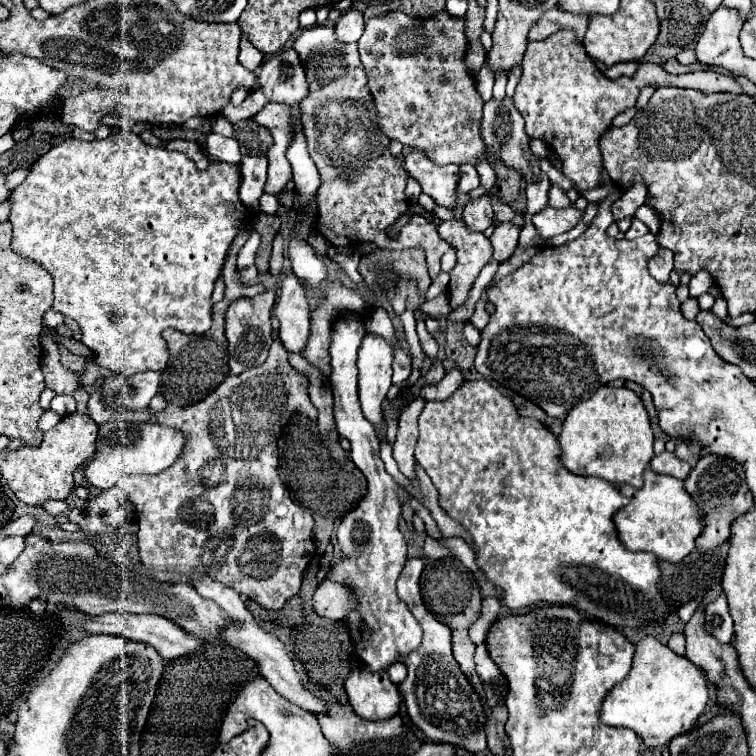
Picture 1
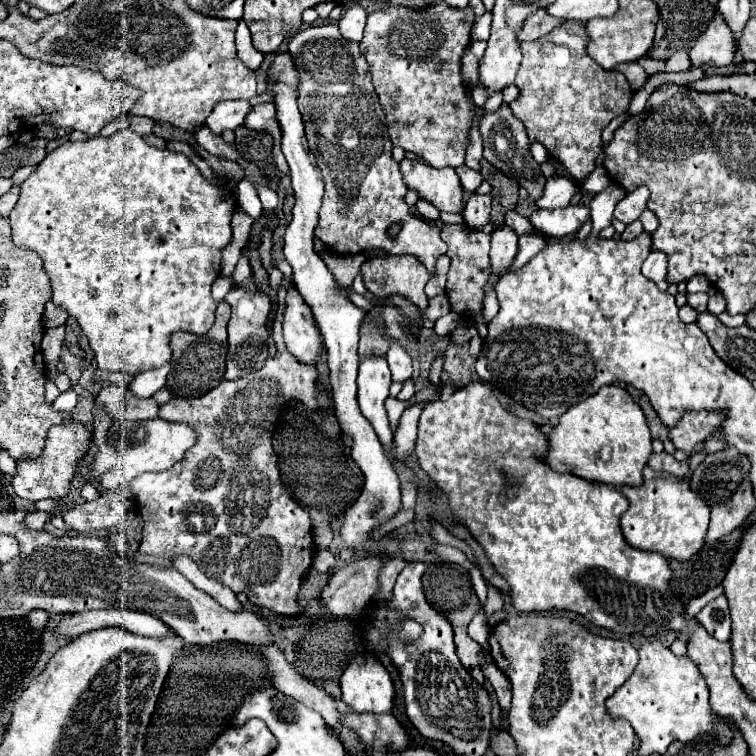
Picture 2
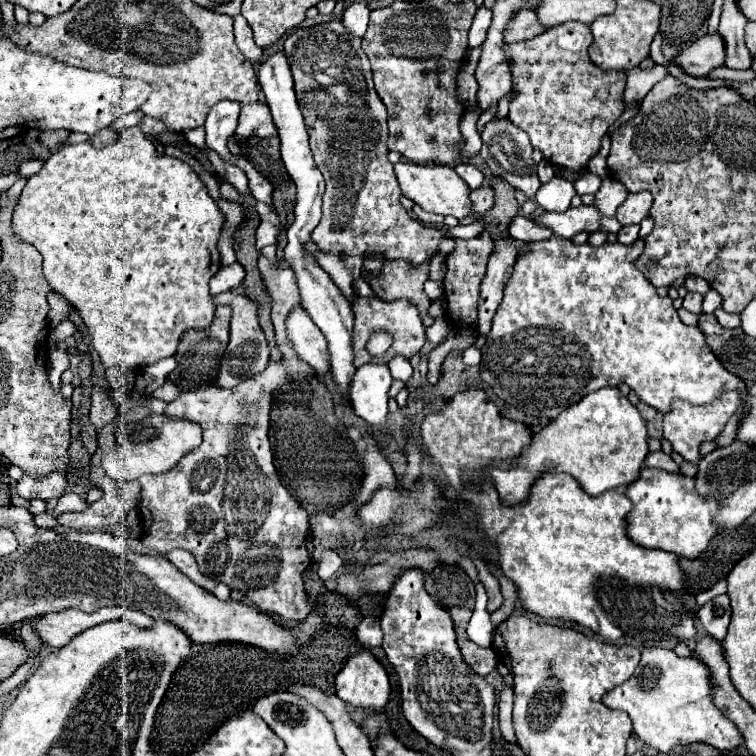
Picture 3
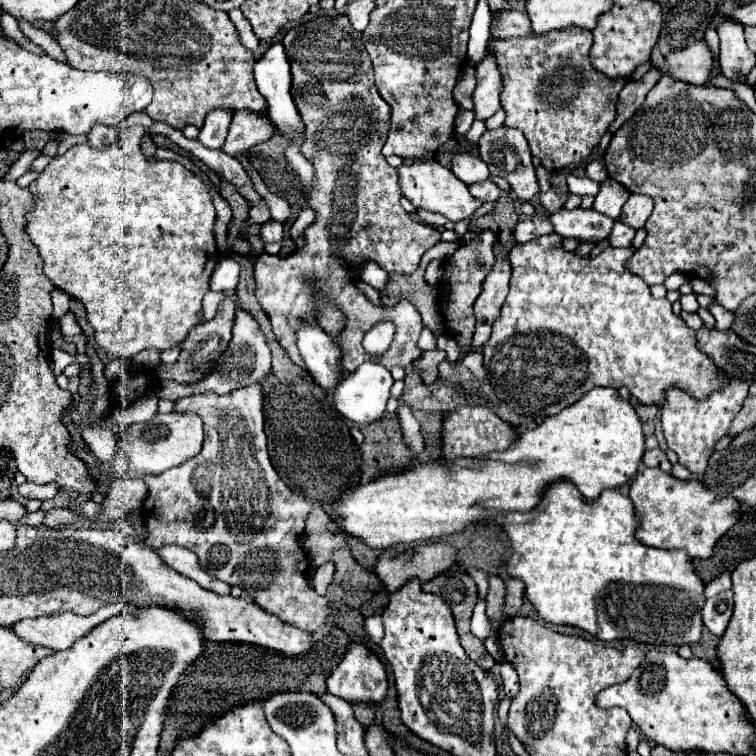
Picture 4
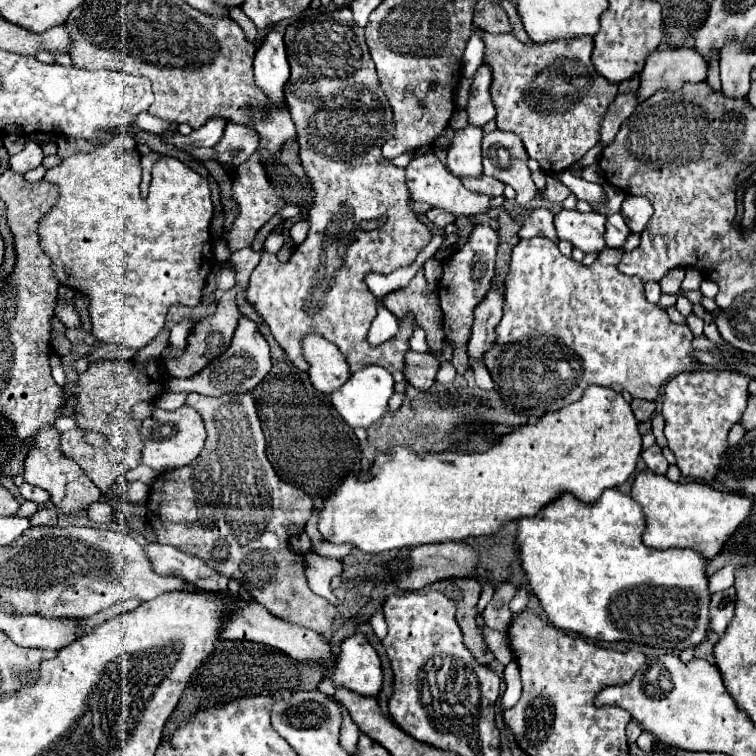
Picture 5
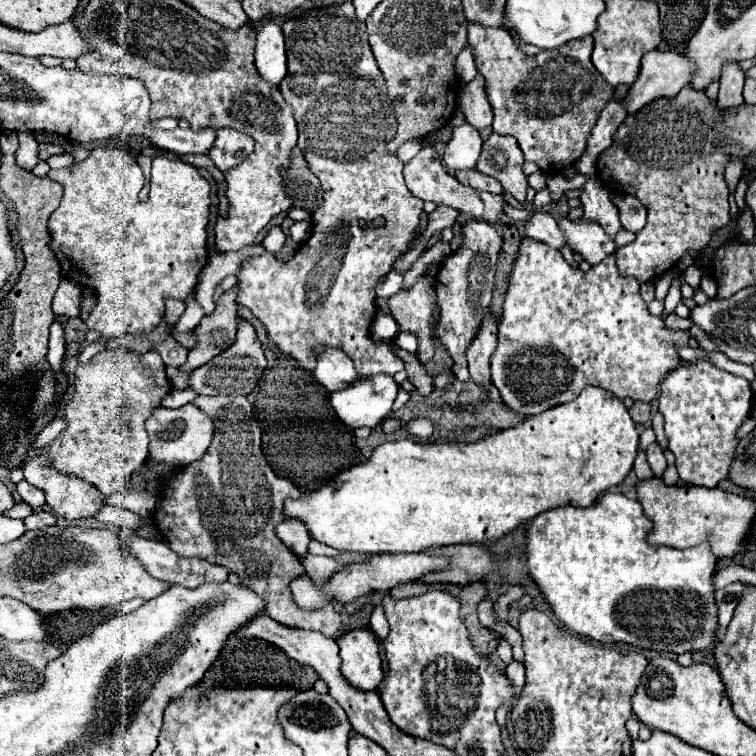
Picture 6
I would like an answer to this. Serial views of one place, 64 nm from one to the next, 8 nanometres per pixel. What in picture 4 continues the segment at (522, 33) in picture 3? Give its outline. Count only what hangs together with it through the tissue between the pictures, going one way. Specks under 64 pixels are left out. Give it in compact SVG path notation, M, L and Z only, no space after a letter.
M504 10L498 16L492 14L490 34L494 38L520 38L530 36L532 28L528 28L528 16L524 16L522 10Z

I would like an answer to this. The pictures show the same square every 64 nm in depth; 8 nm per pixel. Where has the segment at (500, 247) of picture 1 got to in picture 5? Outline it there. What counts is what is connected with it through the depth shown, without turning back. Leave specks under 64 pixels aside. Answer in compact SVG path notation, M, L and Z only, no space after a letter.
M494 284L486 296L486 300L482 300L482 304L478 304L474 316L474 328L472 328L472 338L468 342L468 356L470 360L484 360L484 354L494 346L496 342L496 332L494 328L500 322L502 316L502 304L504 304L504 296L498 292L498 286Z

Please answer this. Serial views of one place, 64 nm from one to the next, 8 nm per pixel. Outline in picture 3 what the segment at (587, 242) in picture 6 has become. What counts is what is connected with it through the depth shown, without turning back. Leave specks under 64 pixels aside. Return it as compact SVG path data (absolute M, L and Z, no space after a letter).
M578 206L578 208L568 208L566 212L544 212L542 216L534 218L538 224L552 228L556 236L562 236L566 240L574 238L578 232L588 232L594 234L598 230L604 232L618 232L620 222L616 218L602 216L594 206Z

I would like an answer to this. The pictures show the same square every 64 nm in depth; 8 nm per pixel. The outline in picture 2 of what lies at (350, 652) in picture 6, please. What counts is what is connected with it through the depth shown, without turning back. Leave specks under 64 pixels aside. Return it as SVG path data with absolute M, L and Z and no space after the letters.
M356 656L340 676L342 702L354 712L384 714L392 710L394 686L386 668L372 656Z

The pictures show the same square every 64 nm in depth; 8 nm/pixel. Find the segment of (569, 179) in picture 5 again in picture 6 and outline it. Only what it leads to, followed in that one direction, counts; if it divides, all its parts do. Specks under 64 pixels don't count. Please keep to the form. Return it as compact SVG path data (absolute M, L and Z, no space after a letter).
M588 180L582 186L580 202L584 206L582 218L588 222L598 222L610 236L616 236L618 230L622 230L622 224L616 216L616 208L610 202L608 190L598 180Z

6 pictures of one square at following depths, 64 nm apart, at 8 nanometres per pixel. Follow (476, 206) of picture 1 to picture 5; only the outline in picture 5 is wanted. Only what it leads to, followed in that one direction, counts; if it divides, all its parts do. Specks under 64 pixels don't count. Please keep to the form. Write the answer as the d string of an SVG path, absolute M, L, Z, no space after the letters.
M464 176L460 180L472 192L480 192L480 194L488 194L488 196L502 196L502 192L504 192L504 184L490 176Z

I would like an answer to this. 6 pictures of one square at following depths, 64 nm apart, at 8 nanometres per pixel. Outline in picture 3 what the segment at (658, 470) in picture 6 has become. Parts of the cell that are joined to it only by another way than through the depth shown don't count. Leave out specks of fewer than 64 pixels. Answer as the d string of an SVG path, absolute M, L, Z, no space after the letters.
M660 450L660 452L650 452L650 454L646 456L644 464L650 466L650 468L662 468L662 470L666 470L666 472L678 472L678 464L676 464L668 454L664 454L662 450Z

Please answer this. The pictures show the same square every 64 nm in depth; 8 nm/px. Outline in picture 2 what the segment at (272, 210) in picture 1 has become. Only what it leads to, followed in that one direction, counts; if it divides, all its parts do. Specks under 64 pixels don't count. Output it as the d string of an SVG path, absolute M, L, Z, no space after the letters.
M262 178L262 182L258 184L258 198L260 198L260 202L262 202L262 206L264 206L266 210L274 210L276 204L278 204L276 192L268 186L268 180L266 180L266 178Z

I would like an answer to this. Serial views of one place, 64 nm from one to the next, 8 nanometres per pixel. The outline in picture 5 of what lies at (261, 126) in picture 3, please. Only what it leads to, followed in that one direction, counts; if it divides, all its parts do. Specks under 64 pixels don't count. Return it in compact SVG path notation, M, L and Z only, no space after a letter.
M226 124L220 142L214 146L216 162L226 168L236 168L246 162L258 146L258 136L252 128L244 128L238 124Z

